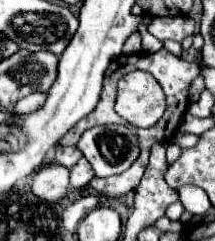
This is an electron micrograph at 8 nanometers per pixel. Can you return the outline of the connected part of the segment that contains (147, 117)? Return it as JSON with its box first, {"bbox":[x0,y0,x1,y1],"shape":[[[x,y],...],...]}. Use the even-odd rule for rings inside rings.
{"bbox":[115,71,165,127],"shape":[[[131,71],[117,87],[115,111],[133,127],[153,127],[165,113],[161,85],[147,71]]]}

